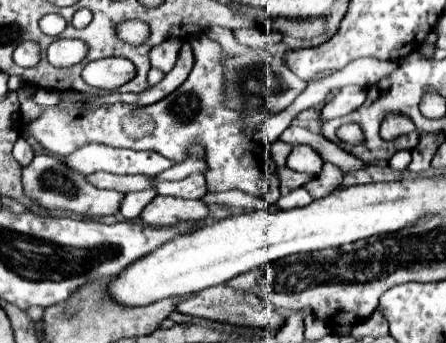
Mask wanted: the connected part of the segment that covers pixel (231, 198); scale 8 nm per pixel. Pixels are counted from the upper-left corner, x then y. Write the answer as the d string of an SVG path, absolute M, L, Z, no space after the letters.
M225 191L225 193L207 193L203 197L205 203L219 203L225 207L239 207L239 209L267 209L267 201L247 195L243 191Z

